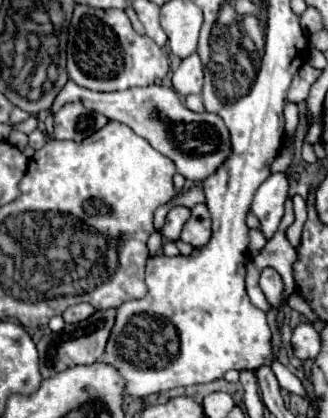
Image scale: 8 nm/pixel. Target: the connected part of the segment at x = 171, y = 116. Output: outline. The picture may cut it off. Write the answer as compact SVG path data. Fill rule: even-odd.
M68 81L64 89L56 95L52 111L56 113L62 105L70 101L78 101L86 109L98 111L112 121L120 121L128 125L136 135L144 137L158 153L172 159L176 165L176 171L194 183L200 183L208 175L212 175L230 153L230 137L222 119L214 113L190 111L180 101L180 95L172 87L148 85L148 87L100 93L100 91L80 87L74 81Z

